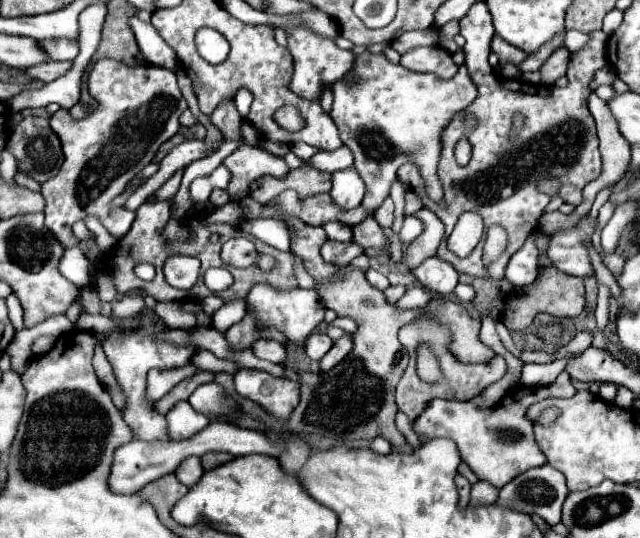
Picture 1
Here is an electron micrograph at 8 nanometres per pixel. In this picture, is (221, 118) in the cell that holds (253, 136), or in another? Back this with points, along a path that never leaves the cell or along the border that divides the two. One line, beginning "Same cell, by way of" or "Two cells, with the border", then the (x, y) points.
Two cells, with the border (243, 142), (241, 125), (244, 119)

